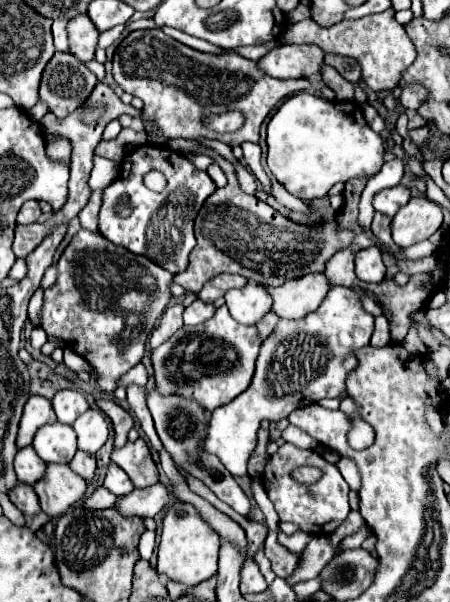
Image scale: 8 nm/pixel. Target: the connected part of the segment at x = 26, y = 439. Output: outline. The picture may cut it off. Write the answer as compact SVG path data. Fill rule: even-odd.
M32 395L26 405L24 405L24 415L20 419L20 429L18 429L18 439L16 445L18 447L28 447L36 435L36 431L46 425L56 421L52 403L46 397L40 395Z

